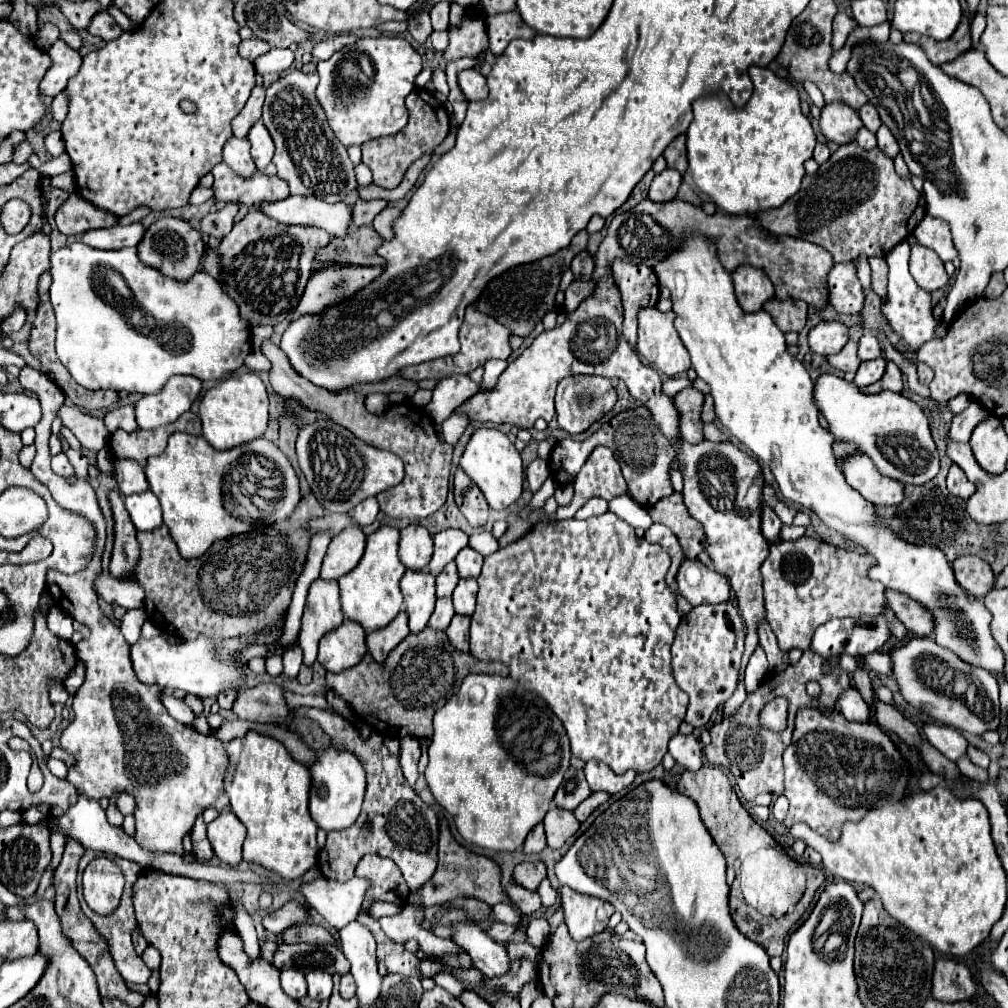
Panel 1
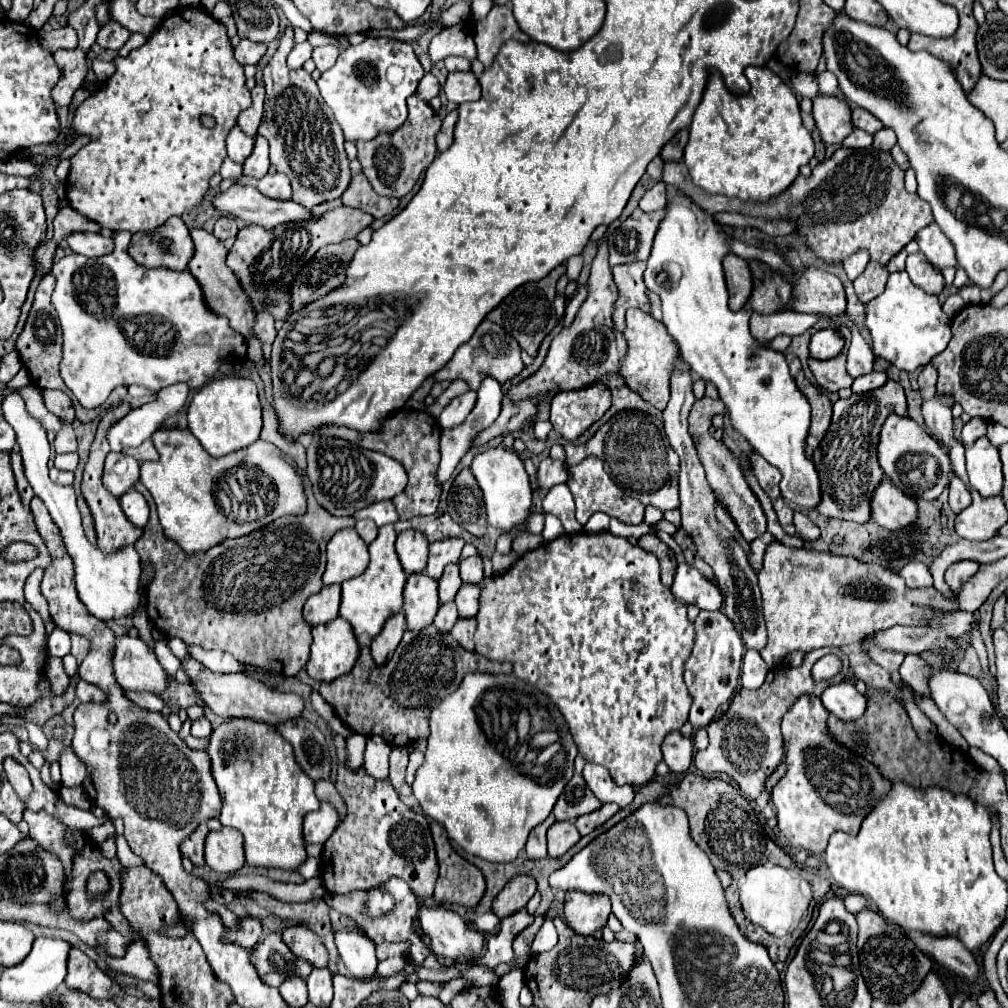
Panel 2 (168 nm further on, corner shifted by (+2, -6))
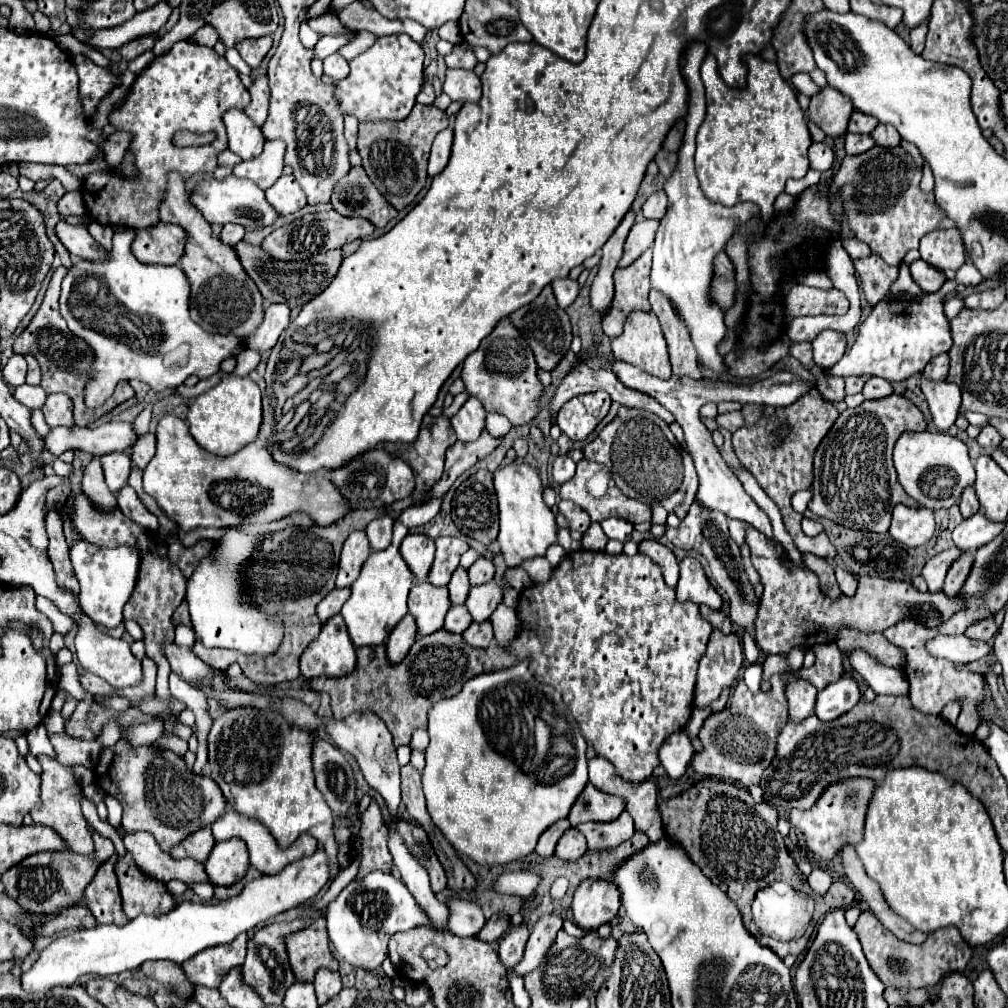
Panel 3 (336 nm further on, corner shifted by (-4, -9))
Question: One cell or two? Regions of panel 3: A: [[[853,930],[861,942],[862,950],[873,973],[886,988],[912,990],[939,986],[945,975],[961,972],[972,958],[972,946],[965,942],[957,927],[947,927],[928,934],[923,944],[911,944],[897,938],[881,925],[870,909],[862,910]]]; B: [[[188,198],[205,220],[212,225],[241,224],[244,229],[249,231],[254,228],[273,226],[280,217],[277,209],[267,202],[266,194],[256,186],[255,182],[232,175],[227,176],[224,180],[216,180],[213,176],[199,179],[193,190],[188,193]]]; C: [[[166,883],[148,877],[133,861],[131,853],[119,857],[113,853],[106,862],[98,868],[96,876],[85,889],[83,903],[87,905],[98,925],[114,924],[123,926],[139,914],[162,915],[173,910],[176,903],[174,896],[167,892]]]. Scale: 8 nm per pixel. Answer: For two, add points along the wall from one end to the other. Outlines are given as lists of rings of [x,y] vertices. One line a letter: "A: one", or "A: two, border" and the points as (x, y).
A: one
B: one
C: two, border (120, 857), (115, 861), (114, 872), (121, 899), (121, 907), (130, 918)

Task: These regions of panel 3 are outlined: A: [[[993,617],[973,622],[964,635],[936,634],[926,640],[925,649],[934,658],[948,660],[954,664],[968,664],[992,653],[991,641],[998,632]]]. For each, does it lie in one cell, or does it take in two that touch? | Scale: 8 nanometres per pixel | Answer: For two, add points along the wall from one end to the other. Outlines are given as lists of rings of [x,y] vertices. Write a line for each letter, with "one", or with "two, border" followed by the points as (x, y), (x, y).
A: two, border (964, 635), (969, 638), (990, 642)

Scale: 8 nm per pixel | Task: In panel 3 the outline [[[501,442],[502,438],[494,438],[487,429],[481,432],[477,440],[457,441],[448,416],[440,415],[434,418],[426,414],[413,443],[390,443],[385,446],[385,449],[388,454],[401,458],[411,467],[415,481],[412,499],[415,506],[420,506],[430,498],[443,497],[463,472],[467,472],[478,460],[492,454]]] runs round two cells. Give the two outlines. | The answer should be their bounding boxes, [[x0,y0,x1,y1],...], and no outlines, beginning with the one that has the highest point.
[[385,414,457,506],[428,429,502,499]]

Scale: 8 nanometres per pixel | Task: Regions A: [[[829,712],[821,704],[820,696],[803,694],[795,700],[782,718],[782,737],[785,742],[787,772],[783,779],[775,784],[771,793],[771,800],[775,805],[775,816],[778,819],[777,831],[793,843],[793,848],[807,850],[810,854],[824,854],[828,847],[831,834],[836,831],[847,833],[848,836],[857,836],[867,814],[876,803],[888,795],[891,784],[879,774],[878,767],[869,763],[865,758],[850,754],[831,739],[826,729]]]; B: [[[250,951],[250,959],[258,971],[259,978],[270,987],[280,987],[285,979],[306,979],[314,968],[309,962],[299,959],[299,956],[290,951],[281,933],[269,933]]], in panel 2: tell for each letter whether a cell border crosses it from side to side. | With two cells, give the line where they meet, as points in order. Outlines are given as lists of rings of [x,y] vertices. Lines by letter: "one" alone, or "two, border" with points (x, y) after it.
A: one
B: one

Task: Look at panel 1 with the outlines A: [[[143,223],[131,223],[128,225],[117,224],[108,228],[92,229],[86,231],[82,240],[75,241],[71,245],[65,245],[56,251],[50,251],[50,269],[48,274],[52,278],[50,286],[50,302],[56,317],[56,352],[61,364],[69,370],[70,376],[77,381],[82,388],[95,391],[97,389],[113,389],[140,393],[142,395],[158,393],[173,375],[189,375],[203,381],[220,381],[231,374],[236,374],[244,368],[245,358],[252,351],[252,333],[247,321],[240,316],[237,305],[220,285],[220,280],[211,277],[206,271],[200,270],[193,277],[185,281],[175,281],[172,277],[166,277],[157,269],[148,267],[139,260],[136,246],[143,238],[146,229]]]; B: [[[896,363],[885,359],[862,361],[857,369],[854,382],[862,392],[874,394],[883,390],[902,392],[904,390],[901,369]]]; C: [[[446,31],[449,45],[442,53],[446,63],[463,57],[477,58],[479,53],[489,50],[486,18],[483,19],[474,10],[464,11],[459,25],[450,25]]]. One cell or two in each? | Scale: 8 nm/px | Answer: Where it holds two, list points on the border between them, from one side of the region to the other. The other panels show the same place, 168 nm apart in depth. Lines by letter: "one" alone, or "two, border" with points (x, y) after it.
A: two, border (82, 239), (90, 246), (103, 249), (117, 249), (125, 246), (135, 247)
B: two, border (886, 361), (883, 374), (875, 382), (862, 388)
C: one

